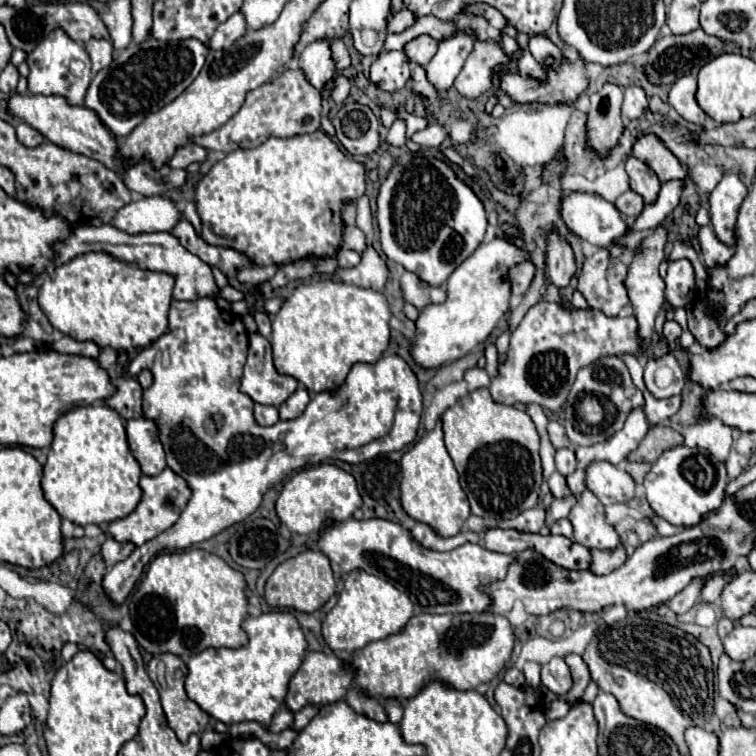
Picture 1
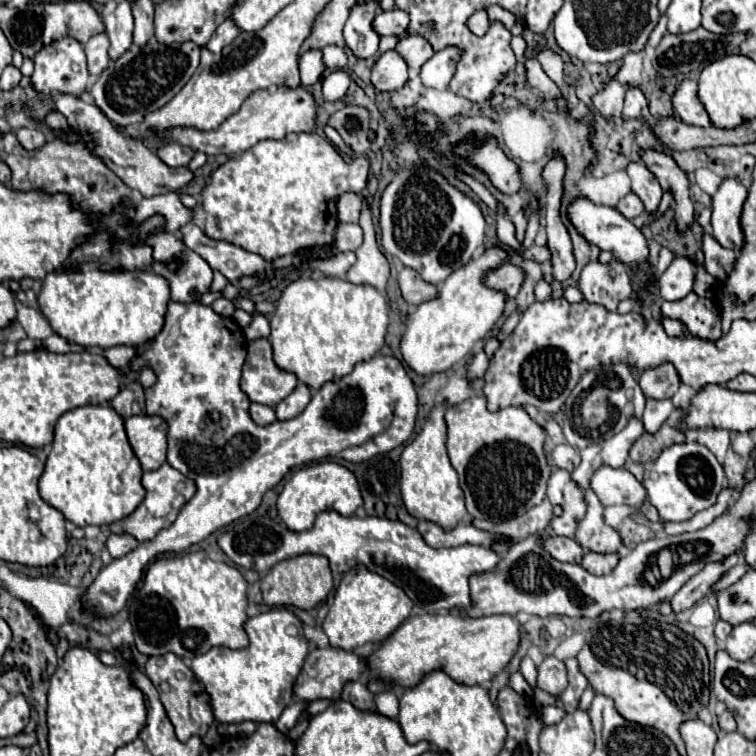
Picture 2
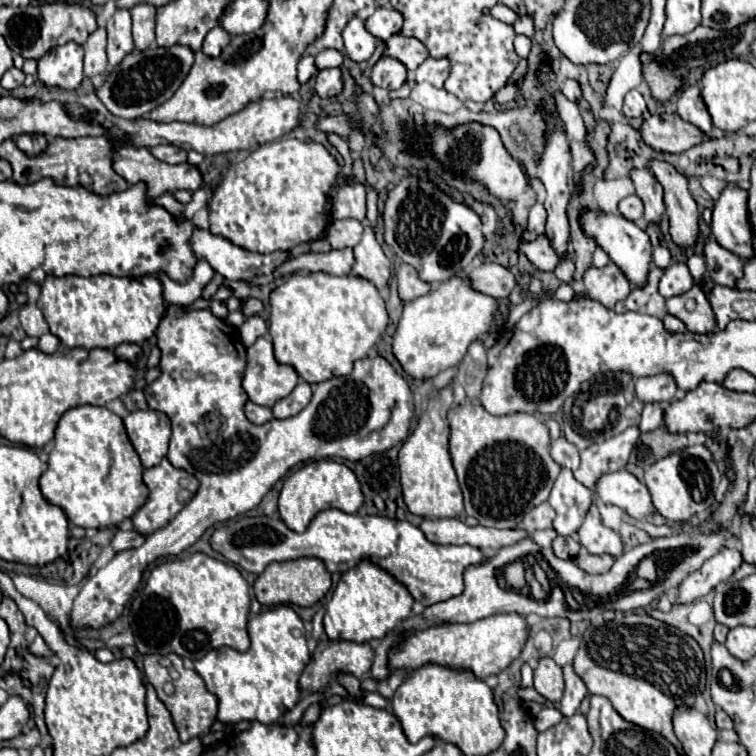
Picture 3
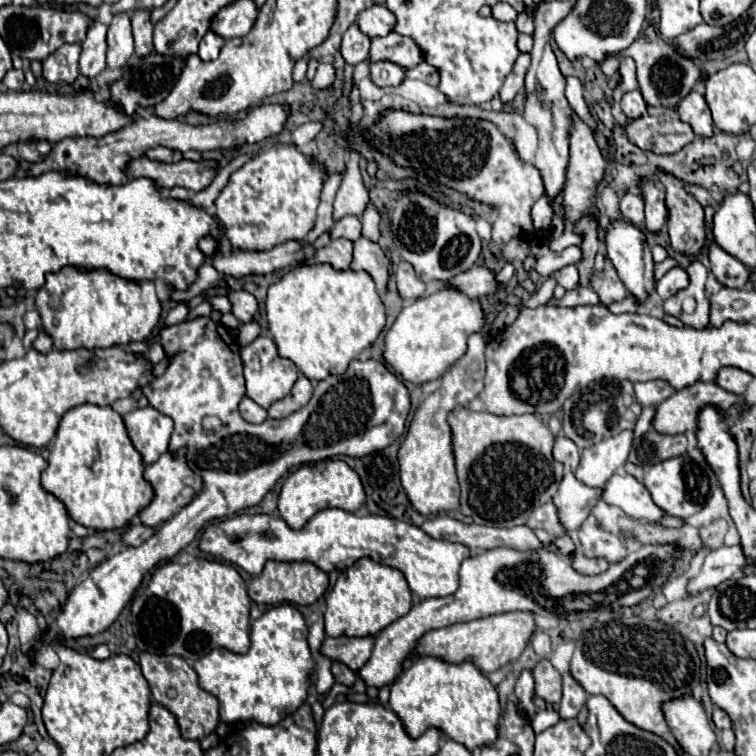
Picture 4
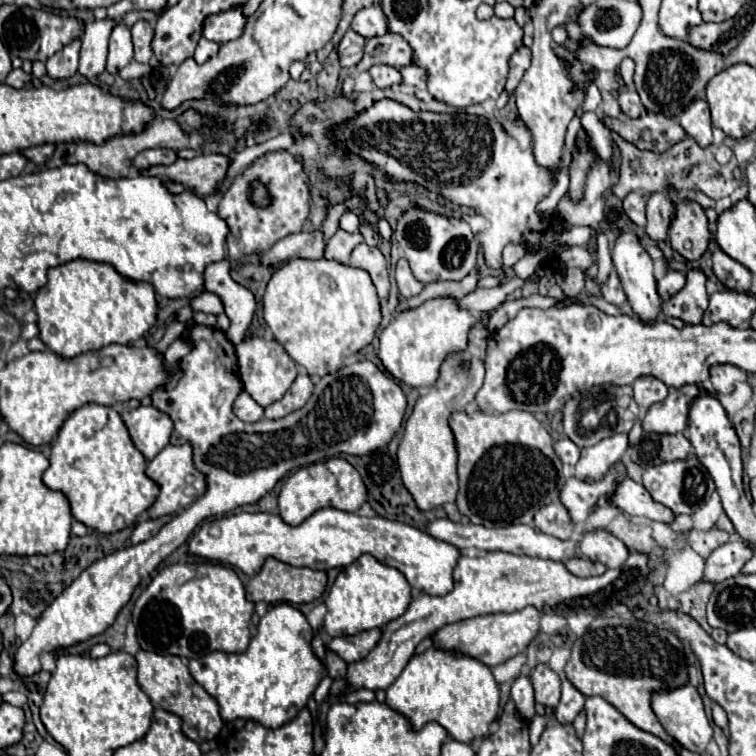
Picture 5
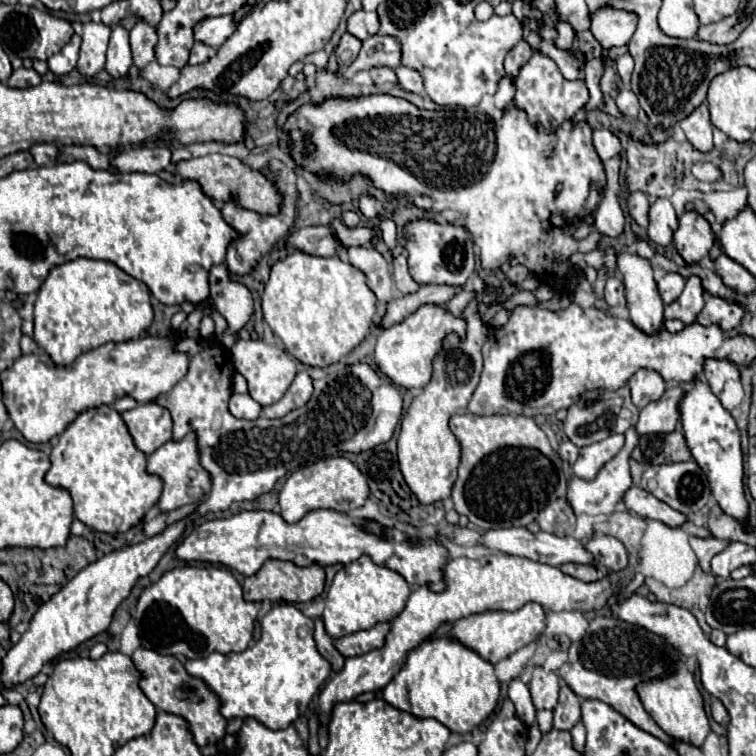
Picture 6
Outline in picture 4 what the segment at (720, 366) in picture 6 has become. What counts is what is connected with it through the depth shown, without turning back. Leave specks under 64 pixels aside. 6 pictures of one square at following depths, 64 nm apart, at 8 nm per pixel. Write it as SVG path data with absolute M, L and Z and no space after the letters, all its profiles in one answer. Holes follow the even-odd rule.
M722 368L720 376L716 380L718 386L722 386L724 390L734 392L734 394L742 394L750 382L752 382L752 376L740 368Z

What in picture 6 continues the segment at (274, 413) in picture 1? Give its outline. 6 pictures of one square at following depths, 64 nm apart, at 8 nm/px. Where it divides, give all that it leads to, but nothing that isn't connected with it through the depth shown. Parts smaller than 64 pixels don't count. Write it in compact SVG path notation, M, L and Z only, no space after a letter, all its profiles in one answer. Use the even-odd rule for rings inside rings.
M234 394L230 400L230 412L236 418L256 420L262 412L262 406L250 398L250 394Z

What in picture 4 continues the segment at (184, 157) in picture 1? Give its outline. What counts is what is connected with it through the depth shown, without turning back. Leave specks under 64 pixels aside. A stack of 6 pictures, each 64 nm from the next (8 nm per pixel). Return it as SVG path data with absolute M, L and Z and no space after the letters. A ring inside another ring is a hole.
M158 146L158 148L152 148L146 152L148 158L152 160L158 160L158 162L180 162L184 156L178 152L178 150L172 150L172 148L164 148L164 146Z

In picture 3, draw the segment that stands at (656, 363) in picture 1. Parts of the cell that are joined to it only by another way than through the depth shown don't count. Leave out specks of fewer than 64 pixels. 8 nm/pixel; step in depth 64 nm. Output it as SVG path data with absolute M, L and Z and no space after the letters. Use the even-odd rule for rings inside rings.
M660 372L656 376L636 378L636 396L646 402L670 402L676 392L676 382L672 374Z

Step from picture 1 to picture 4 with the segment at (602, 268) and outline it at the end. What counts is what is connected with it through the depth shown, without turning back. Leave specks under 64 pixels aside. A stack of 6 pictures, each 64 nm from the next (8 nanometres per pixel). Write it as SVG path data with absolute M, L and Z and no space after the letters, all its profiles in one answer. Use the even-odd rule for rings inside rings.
M606 264L606 268L602 272L592 274L590 286L600 296L600 302L604 306L610 306L612 302L620 302L628 296L628 290L626 290L624 282L618 278L616 268L612 264Z

